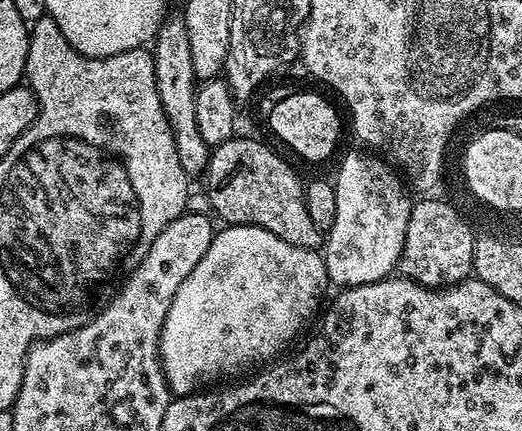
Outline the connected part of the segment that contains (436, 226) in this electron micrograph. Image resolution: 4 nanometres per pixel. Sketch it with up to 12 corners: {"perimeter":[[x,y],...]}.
{"perimeter":[[416,201],[398,273],[436,288],[473,274],[476,232],[449,203]]}

